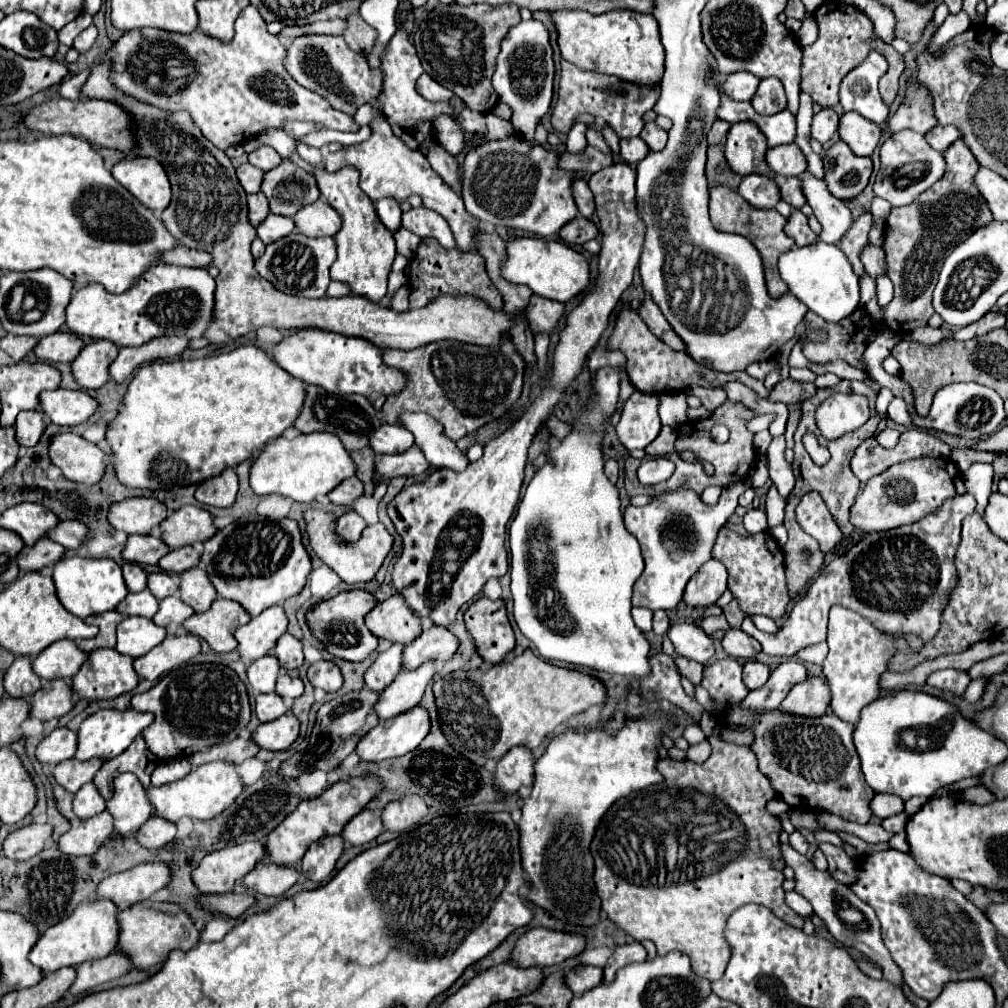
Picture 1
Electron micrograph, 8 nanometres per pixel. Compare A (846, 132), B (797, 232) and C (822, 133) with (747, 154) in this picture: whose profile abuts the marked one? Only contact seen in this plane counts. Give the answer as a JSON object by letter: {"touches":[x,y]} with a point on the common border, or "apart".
{"A":"apart","B":"apart","C":"apart"}

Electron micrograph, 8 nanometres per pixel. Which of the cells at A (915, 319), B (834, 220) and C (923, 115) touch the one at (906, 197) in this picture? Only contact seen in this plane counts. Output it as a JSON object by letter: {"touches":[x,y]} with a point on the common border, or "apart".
{"A":{"touches":[928,188]},"B":"apart","C":{"touches":[907,128]}}

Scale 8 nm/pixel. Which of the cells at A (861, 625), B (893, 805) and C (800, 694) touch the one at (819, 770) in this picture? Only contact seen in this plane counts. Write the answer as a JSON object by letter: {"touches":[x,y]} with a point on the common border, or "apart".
{"A":{"touches":[844,719]},"B":{"touches":[870,802]},"C":{"touches":[800,715]}}

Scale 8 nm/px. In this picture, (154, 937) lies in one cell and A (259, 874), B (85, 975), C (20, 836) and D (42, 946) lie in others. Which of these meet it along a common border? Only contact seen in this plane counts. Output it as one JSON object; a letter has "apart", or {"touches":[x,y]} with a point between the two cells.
{"A":"apart","B":{"touches":[126,955]},"C":"apart","D":{"touches":[119,929]}}

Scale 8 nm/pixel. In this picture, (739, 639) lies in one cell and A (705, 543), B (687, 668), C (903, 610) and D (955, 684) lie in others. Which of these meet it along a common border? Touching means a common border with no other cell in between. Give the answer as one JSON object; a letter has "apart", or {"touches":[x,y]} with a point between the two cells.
{"A":"apart","B":"apart","C":{"touches":[752,637]},"D":"apart"}

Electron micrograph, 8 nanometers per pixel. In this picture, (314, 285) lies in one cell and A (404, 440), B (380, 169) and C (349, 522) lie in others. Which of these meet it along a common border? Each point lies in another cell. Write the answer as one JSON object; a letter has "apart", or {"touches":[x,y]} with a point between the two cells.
{"A":"apart","B":"apart","C":"apart"}

